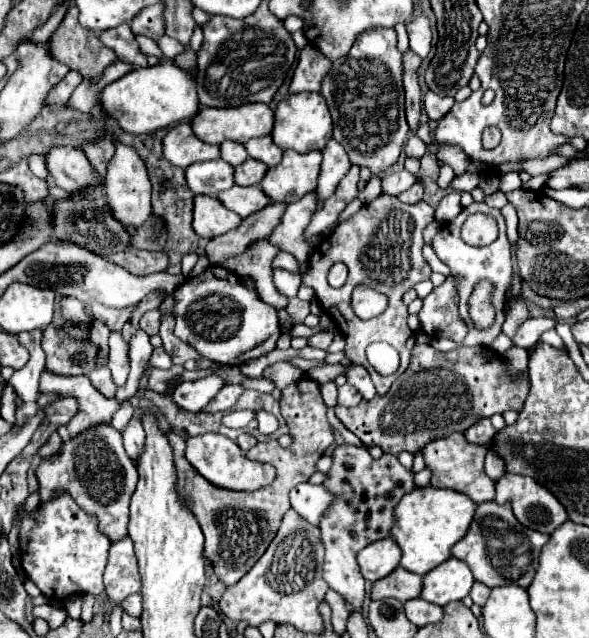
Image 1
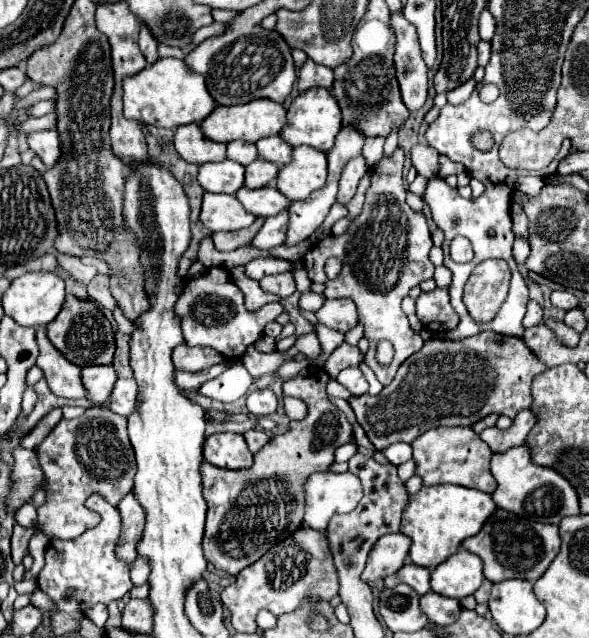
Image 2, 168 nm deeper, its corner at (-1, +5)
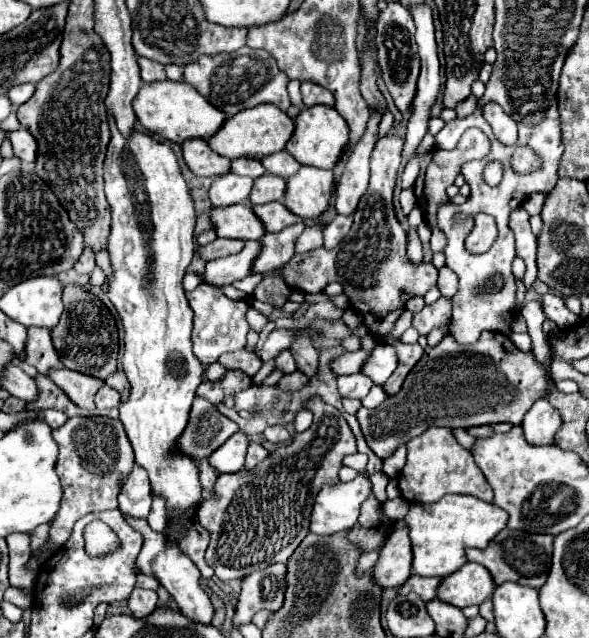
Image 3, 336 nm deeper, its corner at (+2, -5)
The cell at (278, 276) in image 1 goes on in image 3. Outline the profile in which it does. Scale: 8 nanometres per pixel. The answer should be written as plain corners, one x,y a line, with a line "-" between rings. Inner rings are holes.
251,273
249,277
245,277
245,279
239,279
237,283
233,283
233,287
235,289
239,289
239,291
243,291
243,293
247,293
247,295
251,295
253,293
253,289
263,281
263,277
265,275
257,275
257,273

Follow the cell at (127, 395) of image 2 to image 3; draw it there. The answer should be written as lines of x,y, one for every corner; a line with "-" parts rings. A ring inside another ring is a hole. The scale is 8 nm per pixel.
105,385
105,387
101,387
101,389
97,391
95,403
97,403
97,407
113,409
113,407
119,407
119,405
121,405
121,397
119,397
119,393
117,393
115,389
111,389
111,387

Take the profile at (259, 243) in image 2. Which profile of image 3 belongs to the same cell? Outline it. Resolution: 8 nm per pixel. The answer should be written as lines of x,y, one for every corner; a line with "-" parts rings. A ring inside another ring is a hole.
261,239
245,241
243,251
239,251
237,255
209,261
205,267
205,281
209,285
221,287
221,285
229,285
237,279
251,275
253,259
257,259
257,251
261,251

